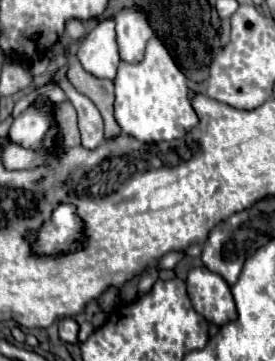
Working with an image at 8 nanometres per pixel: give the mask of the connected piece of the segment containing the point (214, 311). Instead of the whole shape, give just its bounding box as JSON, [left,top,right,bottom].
[187,267,237,325]

